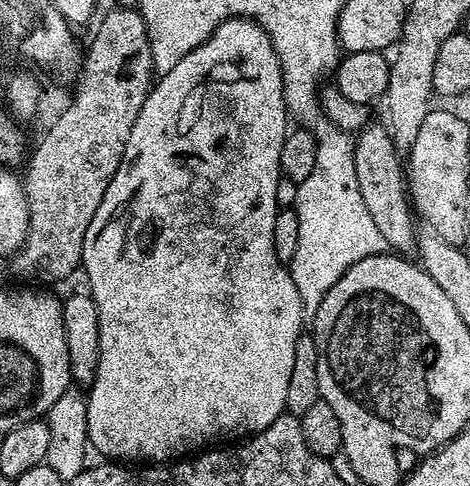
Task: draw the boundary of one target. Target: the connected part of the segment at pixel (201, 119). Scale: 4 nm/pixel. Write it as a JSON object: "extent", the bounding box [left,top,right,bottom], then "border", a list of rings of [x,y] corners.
{"extent":[81,17,305,463],"border":[[[245,17],[222,21],[205,43],[189,51],[177,67],[152,84],[141,111],[137,111],[137,123],[133,123],[133,131],[129,131],[129,143],[125,143],[125,155],[121,155],[117,175],[113,175],[101,199],[101,207],[97,207],[97,215],[89,222],[89,231],[85,231],[81,262],[82,272],[87,272],[86,288],[97,303],[101,331],[101,359],[87,393],[87,440],[90,448],[103,456],[100,458],[115,463],[171,463],[210,446],[210,441],[222,433],[262,433],[284,416],[293,355],[299,334],[305,329],[301,295],[297,295],[291,270],[279,262],[277,251],[273,251],[273,223],[280,211],[277,183],[281,176],[281,143],[285,143],[289,132],[287,121],[283,72],[273,43],[256,21],[248,21]]]}

